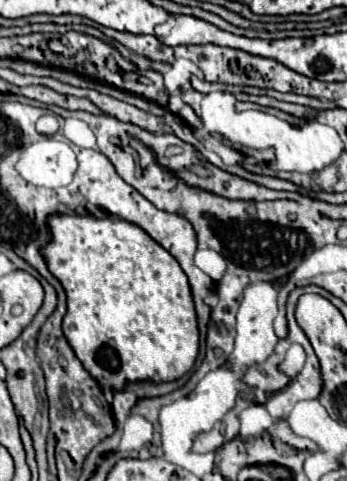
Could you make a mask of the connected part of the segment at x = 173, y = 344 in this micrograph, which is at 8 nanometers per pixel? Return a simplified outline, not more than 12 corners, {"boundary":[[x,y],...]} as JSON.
{"boundary":[[53,215],[63,333],[101,387],[199,353],[177,259],[113,215]]}

